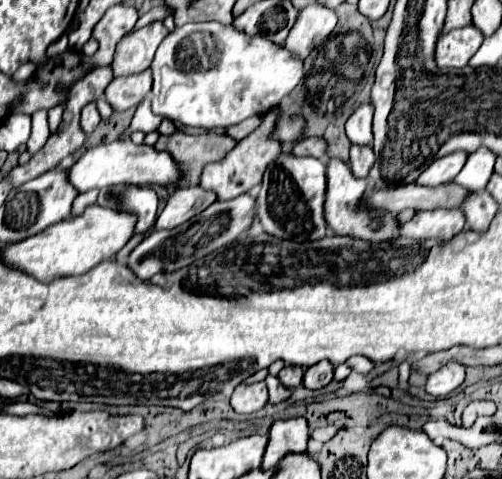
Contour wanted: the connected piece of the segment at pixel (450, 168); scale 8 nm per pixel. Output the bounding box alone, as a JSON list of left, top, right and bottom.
[418,151,468,187]

